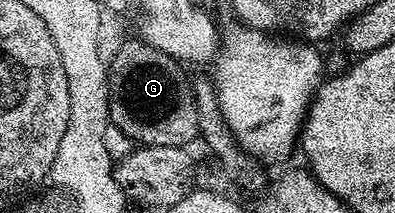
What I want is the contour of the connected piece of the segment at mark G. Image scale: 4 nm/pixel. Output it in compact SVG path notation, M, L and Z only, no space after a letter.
M134 36L127 42L122 42L118 46L118 51L108 58L108 73L106 75L106 93L110 96L110 122L116 128L120 128L120 132L124 132L124 136L130 138L131 143L138 146L180 146L189 147L193 138L199 137L198 133L198 113L196 112L196 96L194 95L194 87L192 85L191 75L186 75L183 63L177 62L172 56L168 56L164 52L160 52L156 48L152 48L152 44L142 41L141 37Z

